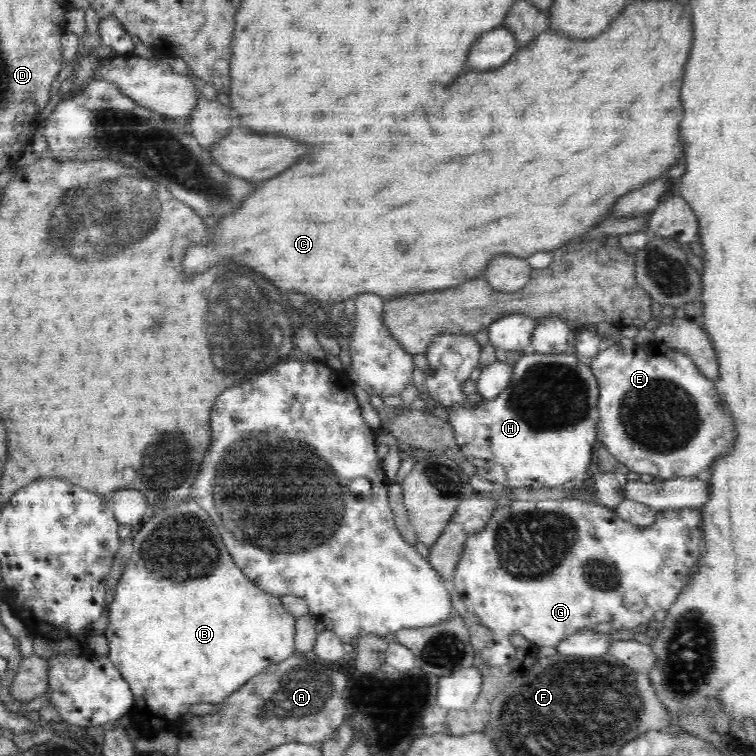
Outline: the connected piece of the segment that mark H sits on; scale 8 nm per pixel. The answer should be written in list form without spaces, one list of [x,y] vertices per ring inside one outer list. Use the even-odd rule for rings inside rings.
[[[446,332],[438,334],[426,352],[431,370],[425,378],[428,400],[449,408],[448,422],[453,426],[455,441],[466,460],[476,468],[475,474],[502,488],[554,488],[584,477],[592,460],[599,424],[599,386],[588,362],[573,350],[560,354],[524,354],[513,366],[513,378],[506,390],[502,390],[494,400],[472,406],[465,403],[468,396],[464,395],[462,388],[479,364],[481,349],[473,335],[458,336]]]

